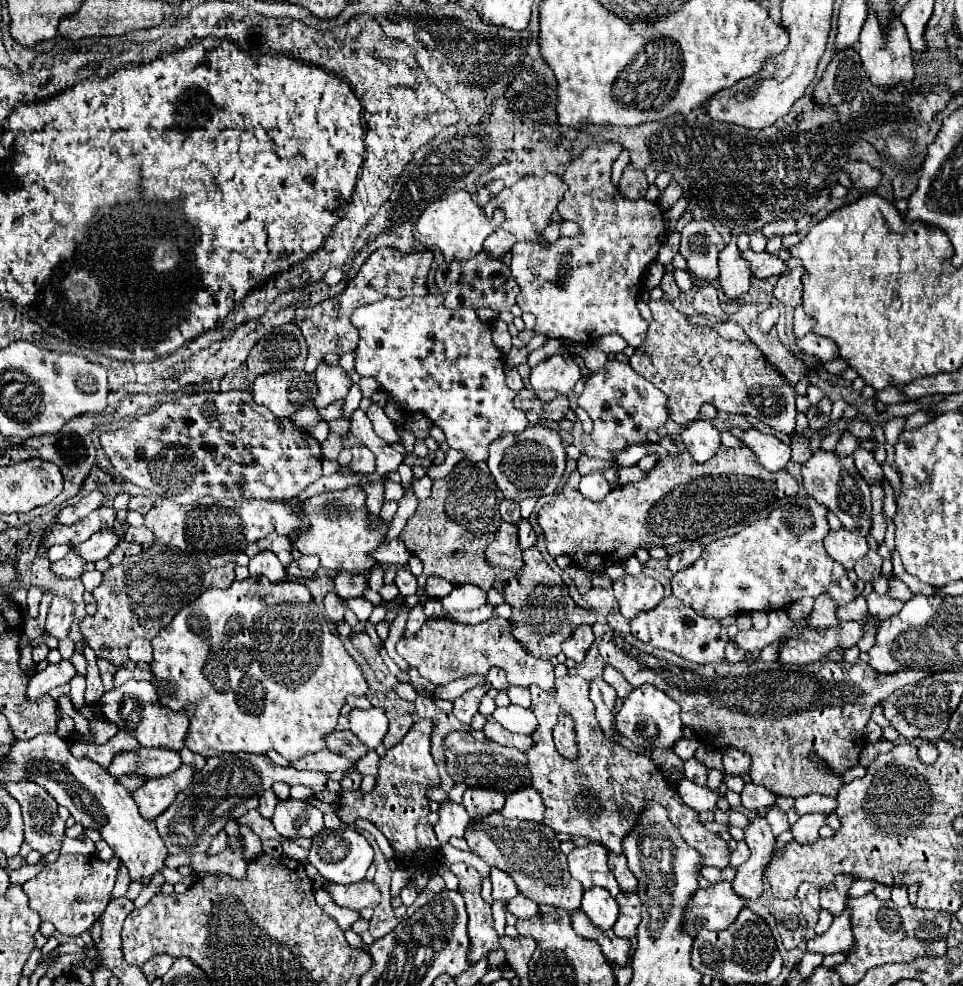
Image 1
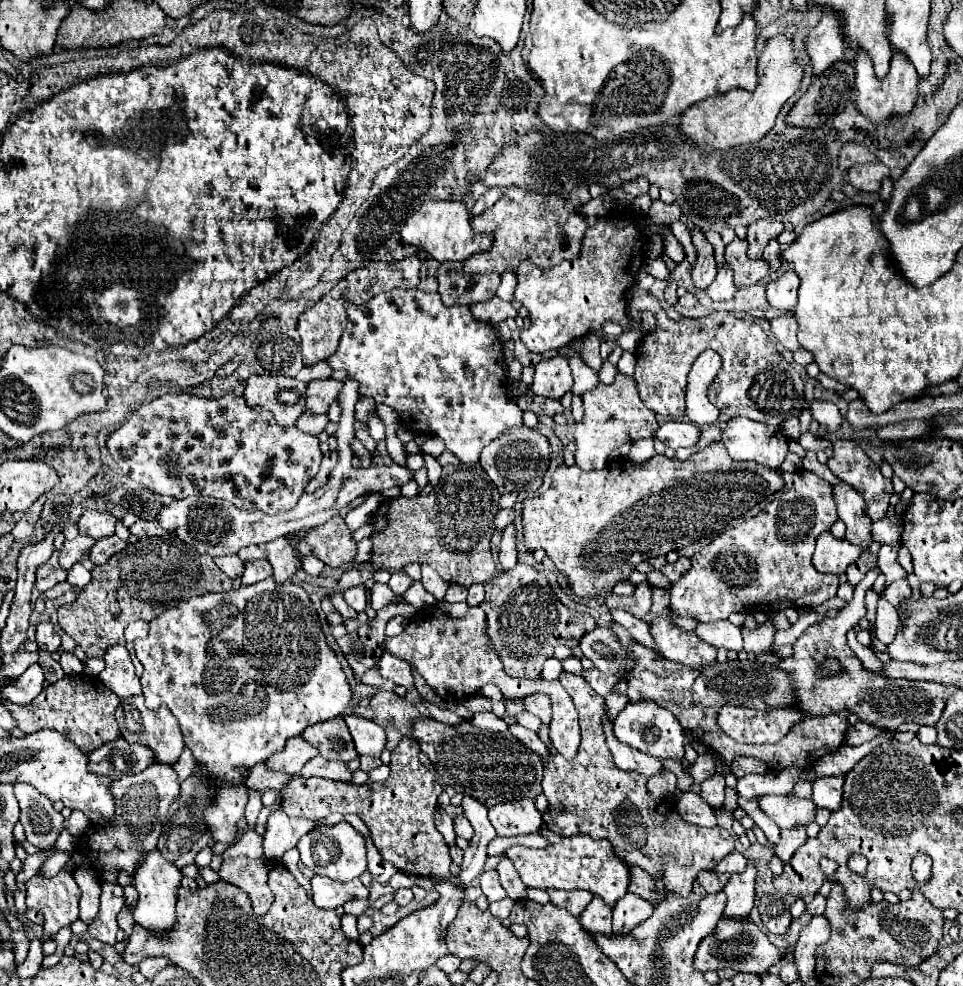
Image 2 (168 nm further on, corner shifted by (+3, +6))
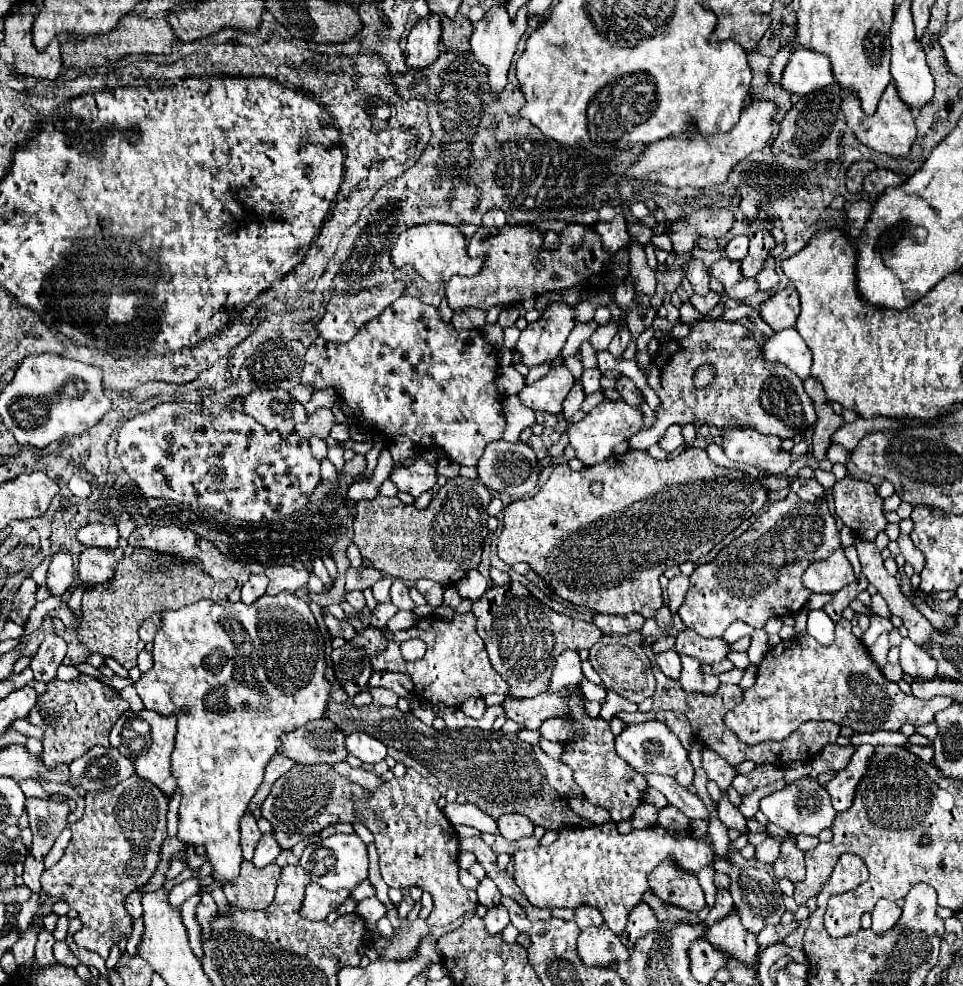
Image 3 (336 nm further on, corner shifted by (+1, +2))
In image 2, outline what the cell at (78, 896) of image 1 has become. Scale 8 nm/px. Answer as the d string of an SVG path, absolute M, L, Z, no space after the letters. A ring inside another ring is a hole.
M61 870L53 878L35 874L25 882L27 908L41 910L45 916L45 932L57 934L61 928L71 926L79 918L81 890L73 878L73 872Z

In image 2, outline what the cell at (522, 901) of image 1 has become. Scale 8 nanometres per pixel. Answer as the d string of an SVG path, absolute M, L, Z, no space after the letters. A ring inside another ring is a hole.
M503 898L503 900L499 900L499 902L489 904L489 910L491 910L493 916L497 916L499 920L503 920L503 918L507 918L507 916L511 914L513 904L515 904L515 900L511 900L511 898Z

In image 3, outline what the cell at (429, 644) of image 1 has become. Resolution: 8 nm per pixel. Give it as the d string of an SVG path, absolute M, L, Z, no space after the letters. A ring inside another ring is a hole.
M471 612L455 614L453 622L445 622L439 618L425 618L417 622L413 628L403 630L403 632L385 630L385 638L387 638L387 648L371 656L371 668L407 674L413 680L415 696L427 700L429 704L441 702L445 706L461 706L463 700L471 696L483 698L491 692L505 694L505 696L509 694L507 682L501 676L497 676L493 666L489 664L483 640L479 638L475 630L475 616ZM411 638L419 638L427 644L425 656L415 662L407 662L401 656L401 644Z

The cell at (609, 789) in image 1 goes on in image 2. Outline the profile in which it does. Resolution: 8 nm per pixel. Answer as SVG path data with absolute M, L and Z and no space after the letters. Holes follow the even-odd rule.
M563 672L561 674L561 684L569 692L569 696L573 698L573 704L579 712L579 726L581 726L581 736L583 738L581 738L581 748L579 748L579 754L575 756L575 760L565 760L551 746L551 740L549 740L549 720L551 720L549 718L549 698L545 694L531 694L523 700L525 710L529 710L529 712L533 712L535 716L541 718L541 728L539 728L537 734L545 742L545 746L549 748L549 756L543 760L543 764L545 764L543 796L549 802L547 810L543 812L543 820L545 820L547 828L553 830L555 834L561 834L561 836L573 836L577 832L589 832L595 838L611 840L611 844L615 844L615 852L619 852L619 856L623 856L623 860L627 860L627 864L641 866L651 876L661 876L663 882L665 882L665 888L669 892L677 892L681 896L687 896L693 888L693 882L695 882L697 874L701 870L715 868L733 850L735 836L721 826L699 828L695 824L685 822L677 814L675 800L659 800L659 804L657 804L647 792L647 776L639 776L639 772L621 770L611 760L611 752L607 750L603 728L601 728L605 698L599 696L583 676L577 676L577 674Z

